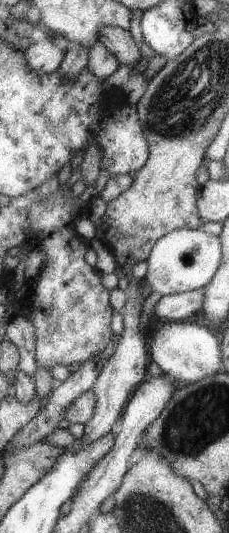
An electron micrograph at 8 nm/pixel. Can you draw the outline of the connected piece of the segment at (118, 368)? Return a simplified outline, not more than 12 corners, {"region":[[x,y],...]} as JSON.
{"region":[[143,298],[119,311],[124,329],[92,384],[94,413],[79,439],[116,428],[141,382],[147,348],[138,326]]}

